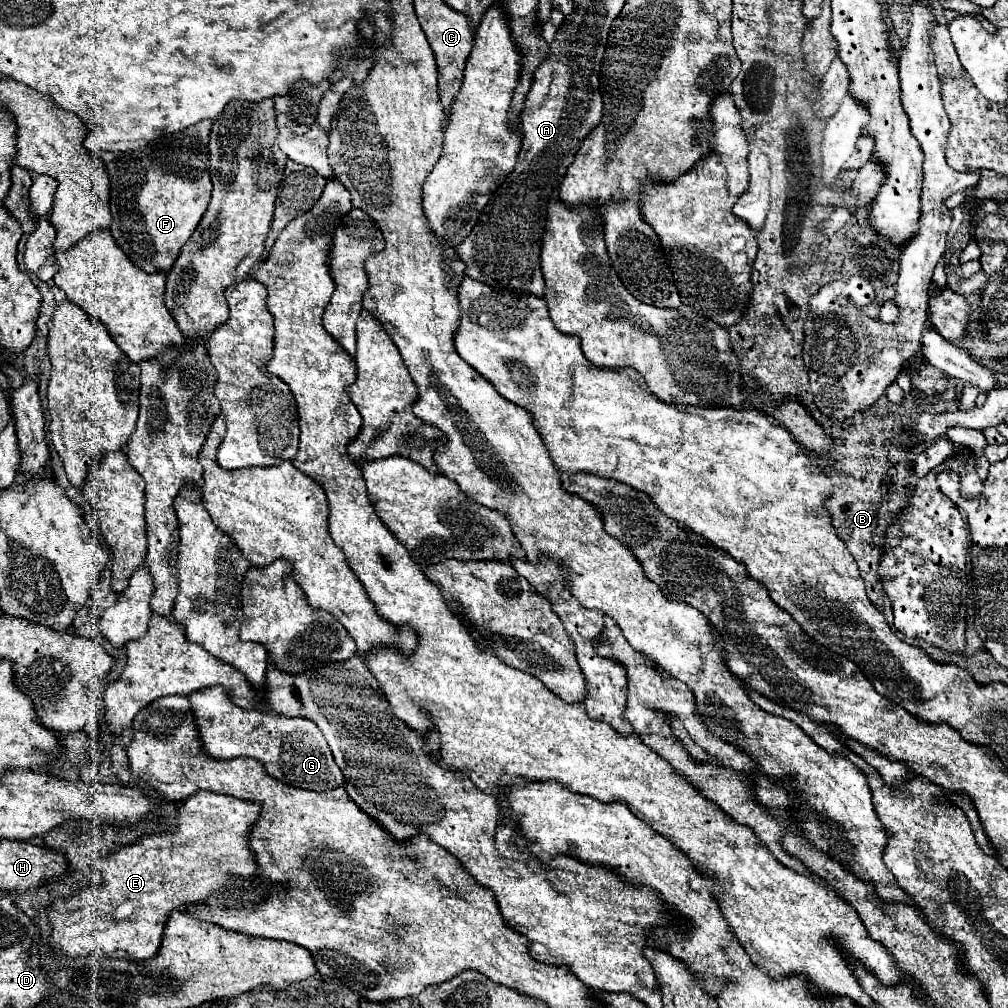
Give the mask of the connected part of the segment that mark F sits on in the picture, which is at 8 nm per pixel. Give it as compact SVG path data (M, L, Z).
M202 120L140 150L124 152L106 164L110 176L110 232L124 254L144 272L168 272L208 208L212 194L208 170L210 128L212 120Z

